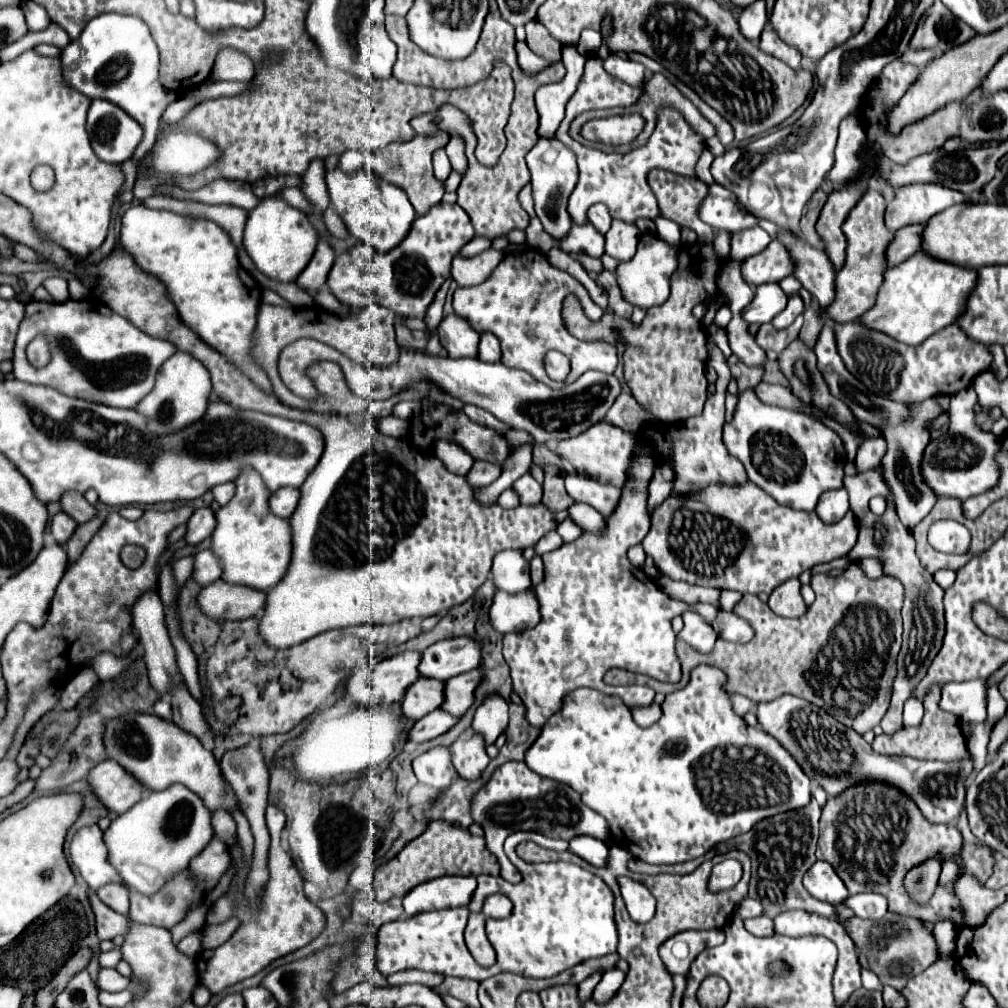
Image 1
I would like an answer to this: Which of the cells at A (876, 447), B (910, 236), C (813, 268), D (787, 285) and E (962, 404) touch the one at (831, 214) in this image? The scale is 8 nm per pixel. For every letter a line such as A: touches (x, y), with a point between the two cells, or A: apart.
A: apart
B: apart
C: touches (830, 260)
D: apart
E: apart

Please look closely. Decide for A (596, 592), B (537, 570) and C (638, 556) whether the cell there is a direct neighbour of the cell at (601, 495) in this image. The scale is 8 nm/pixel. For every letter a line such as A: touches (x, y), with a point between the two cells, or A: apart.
A: touches (615, 506)
B: apart
C: apart

